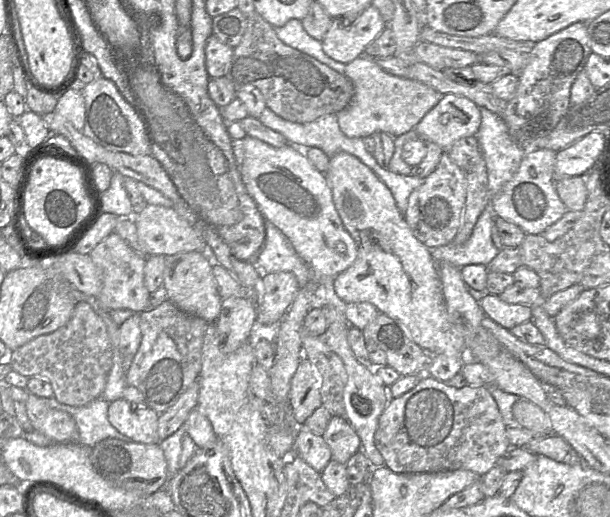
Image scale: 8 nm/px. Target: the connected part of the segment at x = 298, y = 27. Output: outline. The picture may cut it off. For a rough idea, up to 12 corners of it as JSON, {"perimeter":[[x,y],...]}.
{"perimeter":[[291,19],[275,33],[284,44],[344,75],[346,64],[327,56],[321,42]]}

